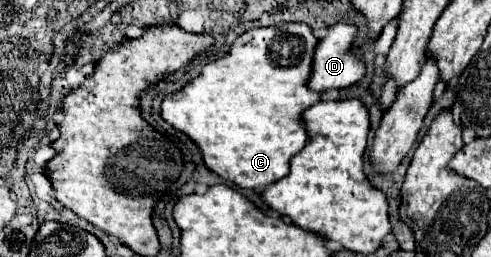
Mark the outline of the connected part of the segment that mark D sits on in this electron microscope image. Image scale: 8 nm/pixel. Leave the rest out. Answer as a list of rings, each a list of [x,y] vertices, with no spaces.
[[[350,24],[328,26],[326,36],[320,38],[320,42],[316,46],[316,54],[312,58],[312,78],[308,80],[312,90],[324,92],[330,88],[348,88],[348,86],[356,84],[358,80],[362,80],[364,62],[352,54],[354,36],[356,36],[356,26],[350,26]]]

